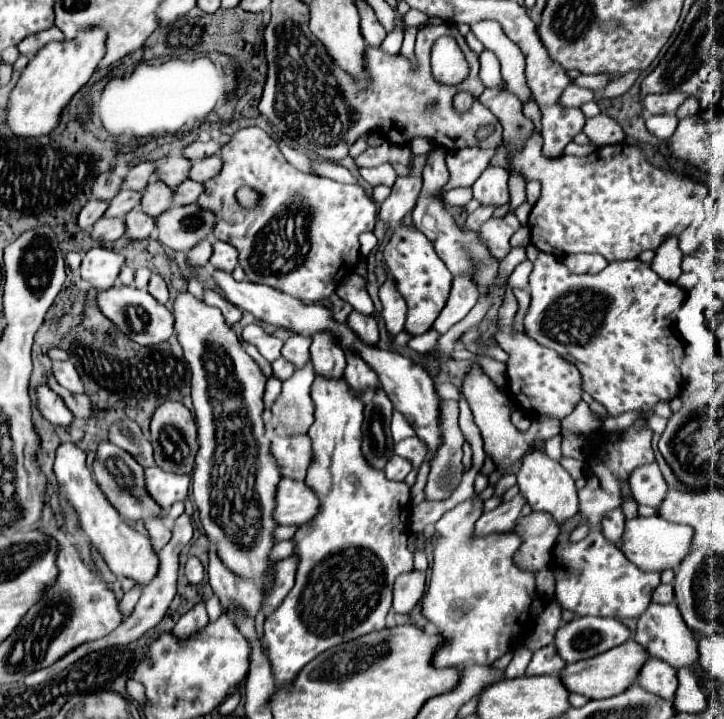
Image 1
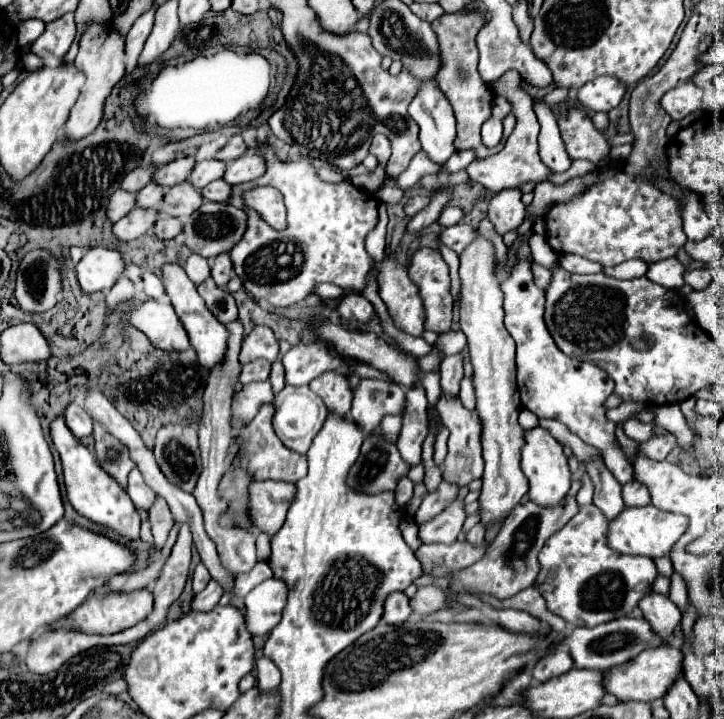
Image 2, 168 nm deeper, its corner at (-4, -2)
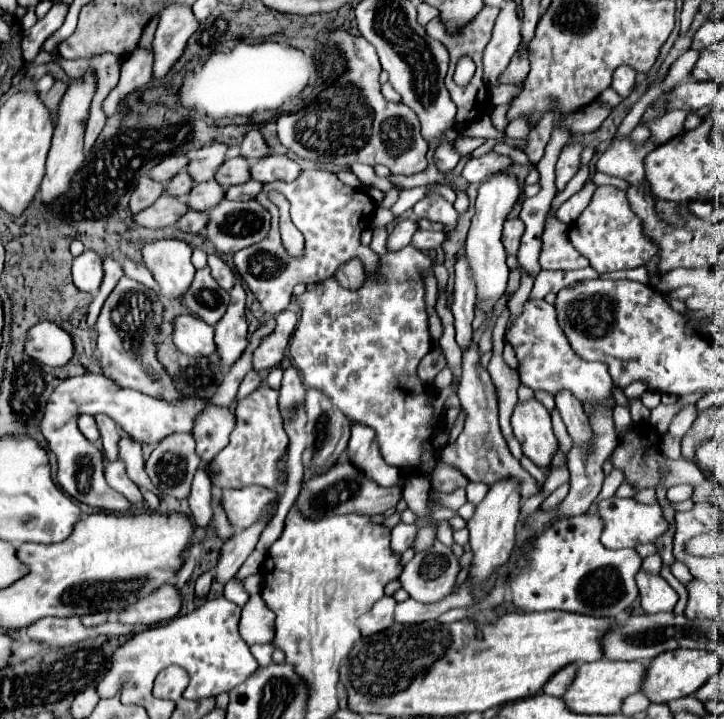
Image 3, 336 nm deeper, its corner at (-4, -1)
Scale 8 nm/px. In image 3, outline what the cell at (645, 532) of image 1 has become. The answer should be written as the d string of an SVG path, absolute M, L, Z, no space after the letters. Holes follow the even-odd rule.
M611 497L605 501L599 501L599 515L605 521L601 543L607 549L625 549L625 547L637 547L643 543L655 543L669 529L669 521L665 519L661 505L645 505L635 499Z

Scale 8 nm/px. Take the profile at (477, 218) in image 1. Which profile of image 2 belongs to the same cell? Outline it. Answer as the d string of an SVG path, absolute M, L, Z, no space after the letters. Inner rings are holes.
M455 224L451 228L445 228L441 234L439 234L439 240L441 244L445 244L447 248L451 248L453 252L463 252L463 248L471 242L471 236L475 236L475 230L467 224Z

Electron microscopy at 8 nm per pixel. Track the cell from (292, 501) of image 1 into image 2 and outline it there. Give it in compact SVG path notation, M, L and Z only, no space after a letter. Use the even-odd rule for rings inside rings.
M253 482L249 486L249 524L273 536L287 516L287 508L291 506L291 496L295 494L293 484L283 482Z

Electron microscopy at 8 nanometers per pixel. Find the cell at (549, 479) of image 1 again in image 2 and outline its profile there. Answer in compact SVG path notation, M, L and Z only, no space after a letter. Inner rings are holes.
M537 426L523 432L523 448L521 448L521 470L529 478L529 498L535 504L551 506L559 504L563 496L569 492L571 486L571 474L567 466L567 458L563 454L563 446L549 434L549 430Z

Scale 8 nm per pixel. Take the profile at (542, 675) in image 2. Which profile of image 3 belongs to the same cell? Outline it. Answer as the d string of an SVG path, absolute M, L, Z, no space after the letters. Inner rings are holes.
M569 663L567 667L561 667L561 669L549 679L549 683L545 683L543 693L553 695L553 697L561 697L561 695L565 693L567 685L573 681L575 671L577 671L577 665L575 665L575 663Z

